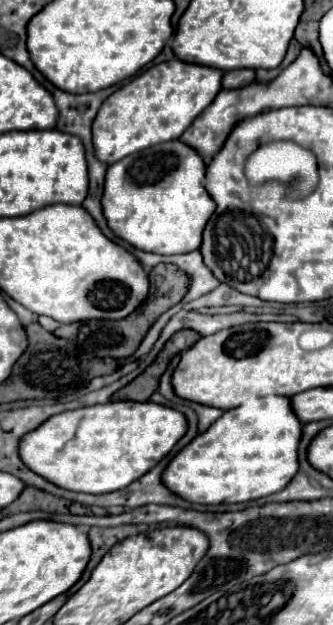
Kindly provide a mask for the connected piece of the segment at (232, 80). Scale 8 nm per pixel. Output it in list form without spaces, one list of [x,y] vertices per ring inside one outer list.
[[[236,69],[236,73],[224,73],[222,77],[222,87],[224,89],[238,89],[248,83],[252,83],[256,73],[252,69]]]

